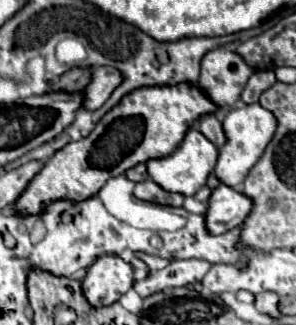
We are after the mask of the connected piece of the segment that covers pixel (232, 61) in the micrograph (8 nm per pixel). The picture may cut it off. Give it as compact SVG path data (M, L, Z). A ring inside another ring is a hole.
M215 48L201 60L199 86L211 96L211 100L223 110L231 110L253 74L253 68L233 50Z

